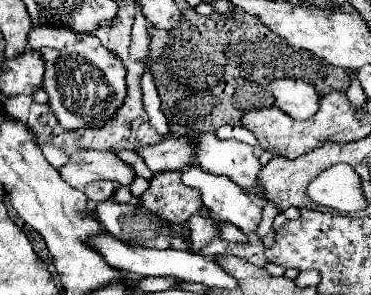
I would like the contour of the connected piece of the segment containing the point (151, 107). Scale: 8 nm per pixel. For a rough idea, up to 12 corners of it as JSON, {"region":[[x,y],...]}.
{"region":[[153,72],[141,76],[145,112],[155,130],[165,136],[167,120]]}

